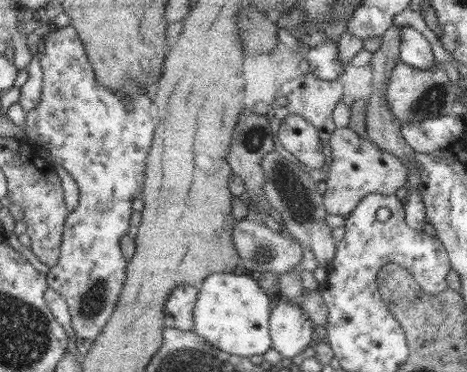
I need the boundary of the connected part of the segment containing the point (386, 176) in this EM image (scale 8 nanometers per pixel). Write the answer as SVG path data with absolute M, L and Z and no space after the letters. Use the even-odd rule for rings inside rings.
M347 127L335 128L327 143L331 161L328 174L323 181L325 191L321 194L327 214L347 217L361 198L368 193L384 195L403 193L408 182L407 170L393 154L380 150L380 147L366 137L356 136Z

